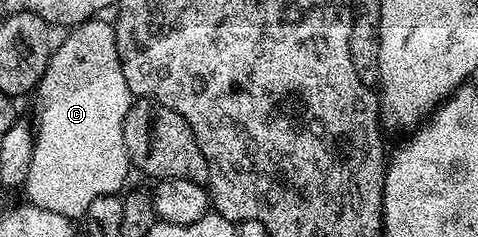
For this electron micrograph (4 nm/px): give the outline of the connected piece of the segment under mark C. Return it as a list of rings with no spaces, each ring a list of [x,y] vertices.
[[[101,17],[86,19],[72,28],[66,34],[69,36],[52,48],[46,71],[35,86],[37,123],[33,156],[23,192],[32,206],[51,209],[51,213],[63,213],[63,217],[74,221],[84,216],[87,205],[91,205],[95,197],[117,195],[129,175],[129,167],[131,171],[131,156],[125,148],[125,118],[130,107],[134,106],[135,97],[123,77],[114,24],[103,20]]]

